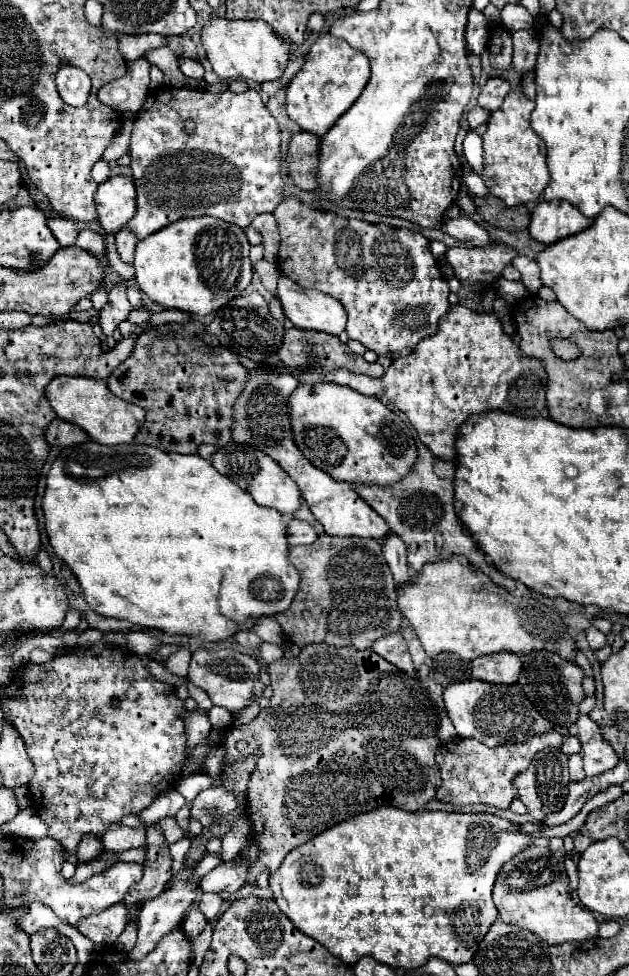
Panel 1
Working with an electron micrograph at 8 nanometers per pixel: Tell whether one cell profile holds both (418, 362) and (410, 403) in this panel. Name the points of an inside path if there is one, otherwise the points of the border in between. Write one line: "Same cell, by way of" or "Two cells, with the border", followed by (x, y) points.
Same cell, by way of (413, 383)

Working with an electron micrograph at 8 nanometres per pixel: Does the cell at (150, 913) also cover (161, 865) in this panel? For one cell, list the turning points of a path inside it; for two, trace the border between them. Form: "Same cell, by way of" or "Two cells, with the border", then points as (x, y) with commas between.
Two cells, with the border (146, 901), (160, 896), (172, 880), (173, 859), (170, 845)

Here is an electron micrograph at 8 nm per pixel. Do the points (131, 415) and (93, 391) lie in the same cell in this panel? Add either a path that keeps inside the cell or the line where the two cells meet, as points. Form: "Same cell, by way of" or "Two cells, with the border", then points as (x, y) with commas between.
Same cell, by way of (122, 412)

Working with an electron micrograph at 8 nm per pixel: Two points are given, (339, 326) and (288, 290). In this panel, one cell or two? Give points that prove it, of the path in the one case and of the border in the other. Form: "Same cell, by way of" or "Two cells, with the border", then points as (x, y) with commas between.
Same cell, by way of (313, 311)

